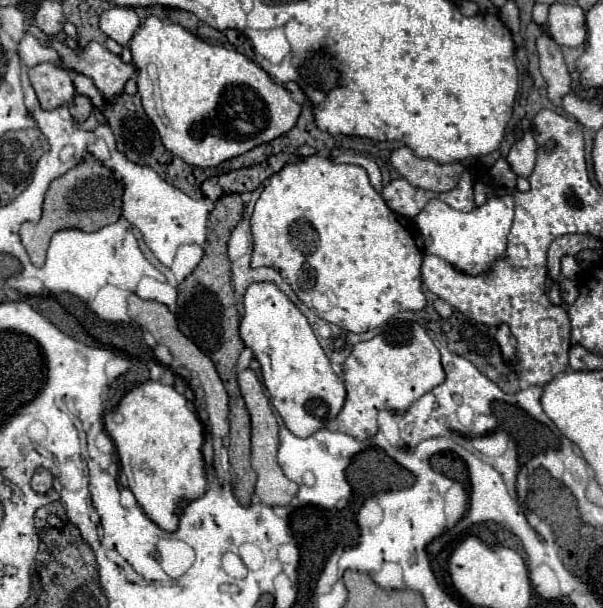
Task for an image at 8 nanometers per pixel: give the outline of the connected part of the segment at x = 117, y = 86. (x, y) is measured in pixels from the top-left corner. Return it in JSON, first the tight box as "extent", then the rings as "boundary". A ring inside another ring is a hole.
{"extent":[44,40,134,98],"boundary":[[[48,40],[44,46],[54,48],[60,56],[60,62],[66,70],[74,70],[94,80],[94,86],[102,92],[104,98],[122,94],[126,80],[134,74],[132,64],[124,64],[120,56],[114,56],[106,46],[98,42],[88,42],[84,48],[68,48],[66,42]]]}

